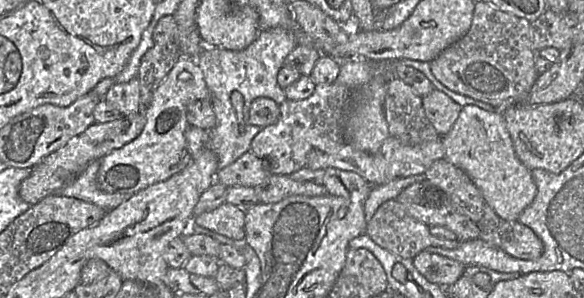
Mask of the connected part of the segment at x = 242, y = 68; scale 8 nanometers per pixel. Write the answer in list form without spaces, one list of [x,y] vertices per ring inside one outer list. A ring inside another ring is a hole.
[[[279,27],[260,31],[256,40],[241,51],[203,45],[196,62],[210,91],[210,101],[217,119],[215,128],[209,131],[207,148],[217,155],[219,170],[250,151],[253,138],[262,130],[249,123],[253,100],[266,97],[280,105],[287,99],[284,89],[277,82],[277,74],[287,55],[297,45],[294,33]]]

